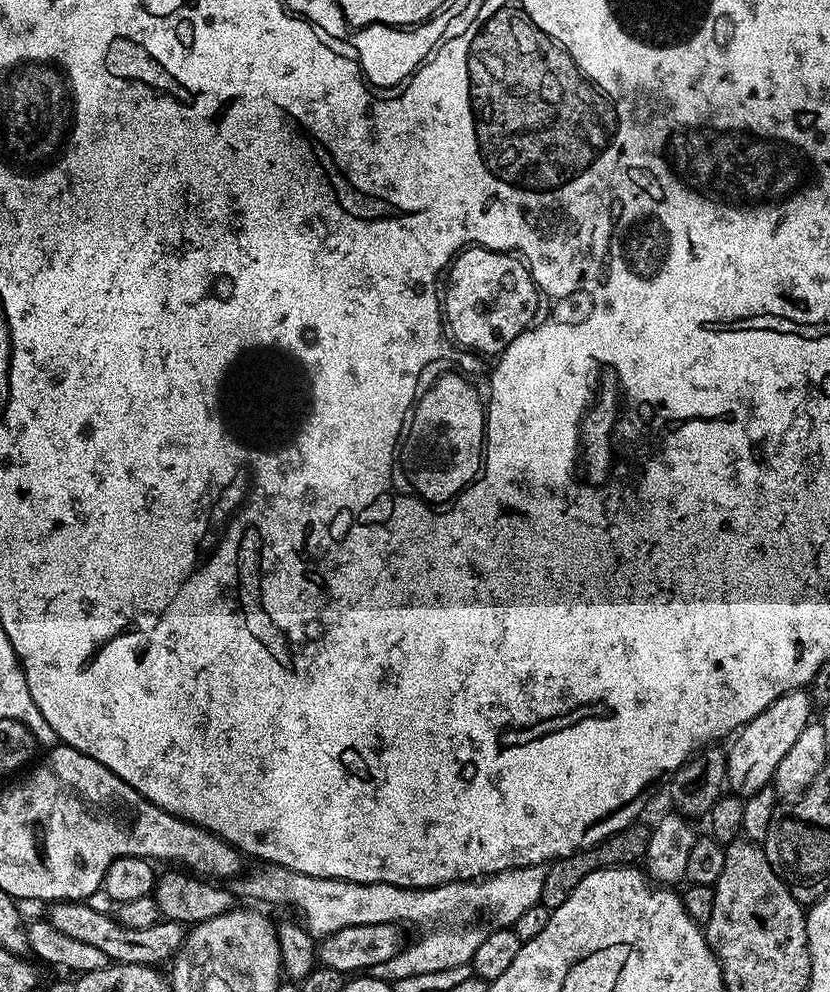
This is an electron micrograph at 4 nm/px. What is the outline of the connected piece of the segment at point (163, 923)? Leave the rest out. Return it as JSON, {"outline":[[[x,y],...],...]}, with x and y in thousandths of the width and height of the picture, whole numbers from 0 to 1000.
{"outline":[[[75,907],[61,912],[63,915],[55,920],[59,931],[65,933],[65,938],[75,938],[75,942],[83,943],[84,946],[94,946],[94,950],[105,950],[108,954],[114,954],[117,958],[123,958],[131,969],[141,972],[182,972],[184,974],[201,973],[212,963],[212,959],[222,953],[224,943],[223,932],[208,927],[194,926],[186,933],[176,933],[176,938],[161,938],[157,933],[147,933],[143,926],[129,923],[125,919],[119,919],[116,915],[110,915],[110,910],[95,907]]]}

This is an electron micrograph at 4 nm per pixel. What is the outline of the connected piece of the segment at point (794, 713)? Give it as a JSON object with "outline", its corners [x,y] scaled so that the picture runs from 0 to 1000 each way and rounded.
{"outline":[[[972,697],[949,698],[928,712],[923,712],[923,716],[913,720],[913,724],[908,724],[886,739],[881,747],[882,754],[876,755],[875,787],[876,793],[886,801],[900,804],[930,790],[930,782],[935,779],[937,768],[942,768],[947,756],[957,752],[957,744],[961,744],[961,740],[966,740],[969,733],[980,725],[978,714],[981,715],[981,707]]]}

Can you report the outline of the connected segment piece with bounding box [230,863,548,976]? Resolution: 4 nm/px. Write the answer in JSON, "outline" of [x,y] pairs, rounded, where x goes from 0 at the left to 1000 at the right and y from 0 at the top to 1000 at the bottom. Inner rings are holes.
{"outline":[[[319,870],[317,873],[308,873],[304,880],[290,882],[288,885],[278,888],[277,894],[286,904],[295,903],[295,908],[308,909],[304,907],[319,907],[323,911],[348,911],[352,915],[358,915],[359,918],[366,919],[364,924],[364,930],[377,945],[389,946],[402,942],[407,938],[412,938],[417,933],[441,933],[442,931],[475,931],[478,933],[488,933],[487,931],[502,931],[506,935],[520,935],[517,940],[511,940],[496,953],[483,955],[480,961],[480,973],[482,972],[482,980],[487,984],[525,984],[529,980],[545,980],[548,976],[567,973],[571,966],[571,958],[576,958],[576,954],[584,946],[584,936],[578,936],[576,932],[569,931],[577,925],[582,919],[598,919],[598,931],[602,933],[617,933],[620,932],[624,925],[629,925],[629,921],[634,921],[634,917],[639,917],[639,913],[651,910],[653,905],[653,893],[658,889],[658,881],[660,880],[659,874],[653,871],[645,871],[643,873],[634,873],[633,875],[616,875],[608,879],[600,879],[596,881],[589,881],[576,887],[548,887],[546,891],[530,891],[527,895],[486,895],[484,893],[475,893],[473,891],[437,891],[436,889],[422,889],[420,887],[405,887],[404,885],[383,885],[382,883],[375,883],[373,881],[364,881],[363,879],[355,879],[348,875],[341,875],[334,871]]]}

